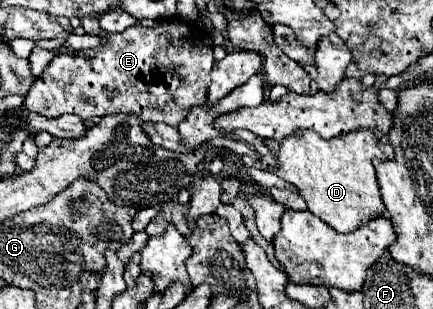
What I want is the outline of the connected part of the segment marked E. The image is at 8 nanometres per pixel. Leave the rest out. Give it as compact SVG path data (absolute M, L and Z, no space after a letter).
M165 18L155 28L133 26L119 34L101 32L99 36L107 36L109 42L101 48L83 50L77 56L57 56L47 70L35 80L29 96L25 98L25 108L29 112L37 112L41 116L63 116L63 114L77 114L83 120L107 114L137 114L145 122L165 122L169 126L177 126L185 120L185 112L193 104L203 104L213 60L213 42L207 32L201 32L193 24L183 24L179 18Z

